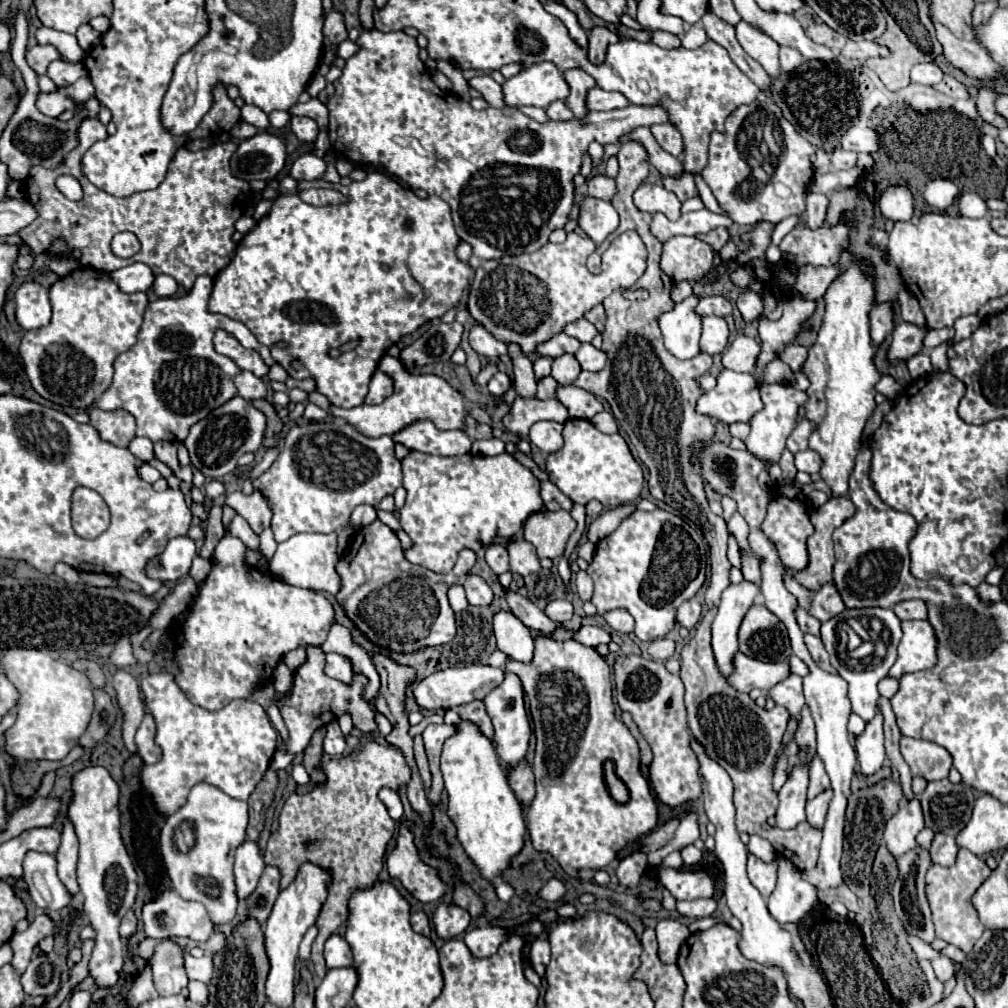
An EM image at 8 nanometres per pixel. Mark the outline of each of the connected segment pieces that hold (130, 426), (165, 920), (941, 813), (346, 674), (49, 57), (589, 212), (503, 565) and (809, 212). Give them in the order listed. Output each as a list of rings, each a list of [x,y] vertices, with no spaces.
[[[98,407],[90,409],[90,425],[100,433],[100,437],[118,447],[128,447],[136,437],[134,417],[126,411],[102,411]]]
[[[166,889],[156,897],[156,901],[148,901],[142,909],[142,921],[144,921],[144,933],[146,937],[154,939],[168,939],[168,937],[190,937],[194,941],[206,941],[214,925],[208,917],[208,911],[198,901],[186,901],[182,899],[174,889]]]
[[[948,779],[930,781],[918,799],[922,803],[926,827],[936,833],[956,837],[972,817],[974,791],[964,783],[954,785]]]
[[[328,653],[326,655],[326,669],[324,669],[324,673],[330,675],[330,677],[334,677],[334,679],[340,679],[344,683],[352,681],[350,663],[348,663],[348,659],[344,659],[338,653]]]
[[[36,45],[26,51],[26,61],[38,75],[44,75],[48,65],[58,57],[60,57],[60,53],[52,45]]]
[[[586,195],[580,201],[578,225],[596,245],[600,245],[618,227],[618,213],[610,201]]]
[[[488,545],[486,547],[486,561],[494,575],[502,575],[508,571],[508,551],[504,545]]]
[[[808,193],[806,195],[806,225],[816,229],[824,225],[828,209],[828,197],[822,193]]]

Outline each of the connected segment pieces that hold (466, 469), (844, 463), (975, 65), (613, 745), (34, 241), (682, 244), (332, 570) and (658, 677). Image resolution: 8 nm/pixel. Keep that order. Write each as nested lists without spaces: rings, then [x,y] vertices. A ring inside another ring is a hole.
[[[412,451],[406,459],[402,459],[402,471],[408,495],[404,507],[400,509],[400,525],[412,539],[412,547],[404,551],[404,557],[410,563],[422,565],[434,573],[450,573],[458,553],[466,547],[478,551],[494,537],[518,535],[524,521],[544,507],[544,501],[540,497],[540,481],[510,453],[502,453],[496,457],[472,453],[460,457],[440,457]]]
[[[854,259],[844,269],[844,273],[840,273],[830,283],[830,287],[824,295],[826,313],[822,319],[822,327],[820,327],[816,343],[808,351],[808,361],[804,365],[804,373],[810,379],[810,387],[806,389],[810,399],[804,403],[804,411],[806,411],[806,419],[816,423],[816,429],[812,431],[808,445],[810,445],[810,449],[818,451],[820,457],[824,459],[820,473],[822,473],[822,479],[832,487],[834,495],[848,495],[848,477],[854,469],[854,459],[860,449],[860,437],[862,437],[866,419],[872,415],[872,411],[876,407],[874,385],[880,381],[880,375],[872,361],[876,349],[872,345],[872,339],[868,337],[868,325],[870,325],[868,313],[874,307],[874,281],[872,281],[872,275],[868,273],[868,269],[870,269],[868,259],[864,259],[864,261]]]
[[[934,17],[932,23],[936,29],[936,37],[944,49],[944,57],[954,67],[976,79],[1004,77],[1004,73],[1000,73],[1000,65],[996,65],[992,57],[988,57],[988,51],[978,41],[962,41],[954,37],[954,33],[948,27],[940,25],[940,21],[936,21]]]
[[[538,633],[534,637],[534,657],[530,663],[518,663],[518,661],[512,661],[508,659],[506,661],[506,671],[510,673],[516,673],[522,681],[522,687],[524,687],[524,693],[530,701],[530,715],[532,715],[532,721],[534,721],[534,733],[536,733],[536,755],[534,755],[534,775],[536,775],[536,797],[528,809],[528,829],[530,829],[530,837],[532,837],[532,845],[534,849],[538,851],[548,851],[552,853],[558,863],[562,865],[562,869],[570,875],[576,875],[578,869],[604,869],[608,863],[614,861],[616,853],[628,843],[628,841],[634,841],[636,837],[642,837],[642,835],[648,835],[654,827],[656,827],[656,821],[658,821],[658,811],[656,811],[656,801],[652,799],[650,795],[650,787],[648,787],[648,781],[640,775],[640,749],[638,749],[638,743],[636,739],[632,737],[632,733],[628,731],[628,727],[624,723],[620,723],[616,719],[616,713],[614,713],[614,699],[612,699],[612,681],[610,681],[610,667],[608,663],[600,657],[600,653],[594,649],[594,647],[586,647],[574,639],[566,639],[566,641],[560,641],[560,639],[554,639],[554,637],[548,637],[548,635],[542,635]],[[606,763],[612,763],[614,765],[614,773],[618,779],[624,781],[624,785],[628,787],[630,791],[630,799],[628,803],[616,803],[608,791],[608,785],[606,785],[606,777],[604,777],[604,765]]]
[[[84,119],[80,125],[80,145],[68,153],[60,167],[30,169],[26,179],[26,197],[36,207],[38,219],[18,233],[22,241],[34,255],[42,255],[52,239],[64,237],[70,249],[78,247],[82,251],[82,265],[110,273],[142,261],[154,275],[166,273],[184,289],[192,289],[200,275],[218,275],[234,255],[234,223],[242,217],[246,193],[250,193],[248,181],[232,177],[230,171],[230,157],[236,151],[236,143],[216,143],[196,153],[180,147],[170,161],[164,181],[156,189],[134,193],[128,199],[116,199],[92,185],[80,171],[82,155],[90,145],[106,137],[106,125],[100,119]],[[60,173],[68,173],[80,181],[84,189],[84,197],[80,201],[70,201],[60,195],[54,185]],[[118,231],[132,231],[140,239],[142,249],[134,257],[120,259],[110,251],[110,241]]]
[[[672,237],[664,243],[662,271],[674,281],[694,281],[714,271],[712,247],[696,237]]]
[[[296,533],[288,541],[278,544],[275,555],[270,560],[269,569],[274,577],[296,587],[308,587],[314,591],[328,591],[336,595],[342,587],[340,575],[336,573],[336,533]]]
[[[626,655],[616,661],[616,701],[622,711],[630,711],[644,739],[650,743],[654,759],[650,765],[650,783],[656,797],[676,807],[686,801],[696,801],[702,793],[698,777],[698,759],[690,749],[690,731],[684,707],[684,685],[678,675],[666,671],[662,661],[644,659],[640,655]]]

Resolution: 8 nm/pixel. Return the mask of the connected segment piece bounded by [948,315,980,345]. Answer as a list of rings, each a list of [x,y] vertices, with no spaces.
[[[966,315],[966,317],[960,317],[960,319],[954,323],[956,335],[948,341],[948,345],[954,345],[954,343],[958,343],[958,341],[970,337],[978,325],[980,325],[980,317],[978,317],[978,315]]]

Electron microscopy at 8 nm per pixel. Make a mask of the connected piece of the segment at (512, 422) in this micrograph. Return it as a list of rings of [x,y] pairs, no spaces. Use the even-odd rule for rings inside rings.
[[[516,397],[502,423],[508,431],[516,433],[522,439],[528,439],[530,425],[542,419],[564,423],[568,419],[568,409],[564,409],[564,405],[560,405],[556,399],[542,401],[538,397]]]

